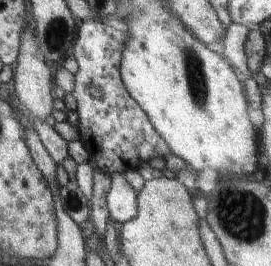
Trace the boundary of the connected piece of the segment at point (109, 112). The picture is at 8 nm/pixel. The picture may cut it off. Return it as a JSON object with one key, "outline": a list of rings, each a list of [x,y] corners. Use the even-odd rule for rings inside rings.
{"outline":[[[85,20],[77,30],[76,40],[70,51],[79,68],[72,92],[77,104],[75,111],[78,114],[79,140],[88,151],[90,160],[97,164],[96,168],[109,176],[127,170],[138,170],[144,162],[150,162],[153,158],[165,159],[173,154],[122,83],[120,62],[126,42],[127,32],[102,22]],[[90,86],[100,88],[102,96],[90,96]]]}

